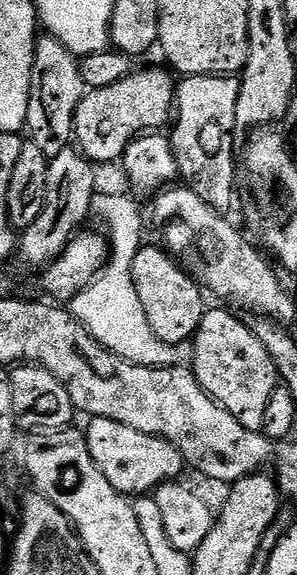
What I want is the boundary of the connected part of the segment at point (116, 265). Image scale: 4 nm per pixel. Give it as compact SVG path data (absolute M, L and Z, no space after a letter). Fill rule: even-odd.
M99 192L97 196L95 196L90 212L95 218L98 216L99 219L106 224L107 230L105 229L105 232L108 234L110 256L106 266L102 268L98 276L94 278L94 282L88 287L84 287L84 291L77 293L77 295L69 301L68 308L71 315L73 315L105 349L112 351L117 357L122 357L126 361L131 361L137 365L147 365L153 369L169 367L179 360L179 350L175 348L175 346L156 339L152 327L148 327L148 319L144 319L144 307L140 304L140 295L136 295L136 283L132 283L132 259L136 259L136 255L144 247L144 240L142 241L142 217L144 221L144 213L143 210L142 213L138 210L137 203L133 201L135 198L133 196L130 197L117 197L114 193L102 192Z

